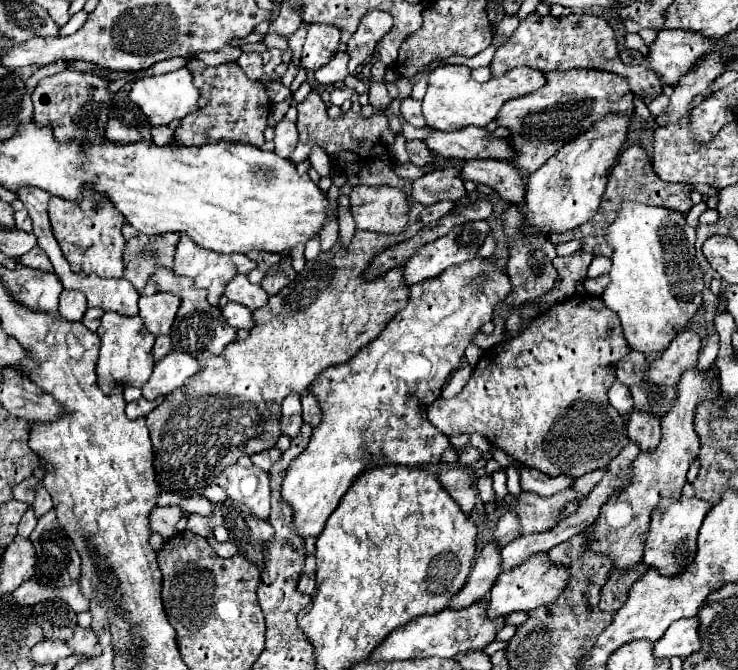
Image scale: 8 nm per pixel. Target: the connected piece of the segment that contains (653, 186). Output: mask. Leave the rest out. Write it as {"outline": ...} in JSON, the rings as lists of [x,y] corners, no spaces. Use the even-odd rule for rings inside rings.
{"outline":[[[630,146],[628,150],[624,150],[616,162],[616,166],[610,172],[608,178],[608,188],[606,188],[606,210],[600,210],[596,220],[606,222],[606,226],[610,226],[618,214],[618,208],[624,200],[634,200],[634,202],[642,202],[642,204],[652,204],[652,206],[664,206],[670,210],[678,210],[684,216],[688,214],[688,210],[694,206],[690,200],[690,192],[694,188],[690,184],[672,184],[672,182],[664,182],[660,180],[660,176],[656,176],[654,168],[652,168],[652,160],[646,154],[644,148],[640,146]]]}

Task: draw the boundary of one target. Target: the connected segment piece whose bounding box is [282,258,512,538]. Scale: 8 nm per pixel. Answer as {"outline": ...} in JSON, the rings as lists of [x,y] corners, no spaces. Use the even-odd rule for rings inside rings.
{"outline":[[[474,258],[456,268],[448,268],[448,272],[442,272],[432,280],[424,280],[424,284],[410,286],[410,300],[406,308],[396,312],[378,338],[364,346],[354,358],[346,364],[330,366],[316,376],[306,392],[318,400],[322,418],[314,428],[306,450],[290,464],[282,484],[282,498],[294,508],[294,526],[300,536],[318,536],[352,482],[366,470],[388,464],[420,468],[442,462],[442,454],[452,448],[452,444],[448,436],[438,432],[426,420],[424,408],[440,398],[446,380],[460,368],[460,360],[466,346],[472,344],[472,336],[480,332],[484,322],[492,320],[494,306],[510,292],[510,276],[494,258]],[[474,278],[482,280],[480,286],[472,284]]]}

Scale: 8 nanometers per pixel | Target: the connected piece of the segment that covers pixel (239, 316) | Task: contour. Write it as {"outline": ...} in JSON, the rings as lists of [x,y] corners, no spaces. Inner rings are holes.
{"outline":[[[228,302],[222,308],[222,316],[226,318],[226,322],[234,328],[244,328],[244,330],[252,330],[254,328],[254,318],[252,318],[252,310],[238,304],[238,302]]]}

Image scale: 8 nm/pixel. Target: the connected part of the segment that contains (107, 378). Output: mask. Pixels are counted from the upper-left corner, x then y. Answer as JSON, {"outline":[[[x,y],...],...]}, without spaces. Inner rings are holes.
{"outline":[[[106,312],[100,328],[100,358],[96,366],[98,374],[98,384],[104,394],[110,394],[114,386],[142,386],[154,368],[154,358],[152,358],[152,346],[154,346],[154,336],[144,328],[144,322],[134,316],[120,316],[116,312]]]}

